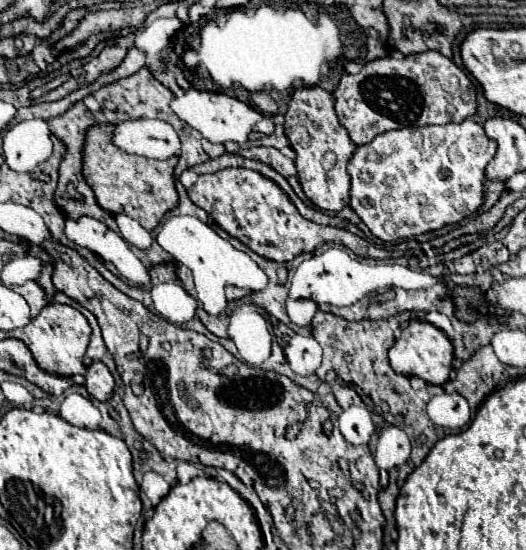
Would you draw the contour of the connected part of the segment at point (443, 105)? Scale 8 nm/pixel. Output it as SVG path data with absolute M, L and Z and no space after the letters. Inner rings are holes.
M434 50L366 62L356 74L344 72L332 96L340 124L358 146L394 128L462 122L476 114L476 88L470 78L450 58Z

